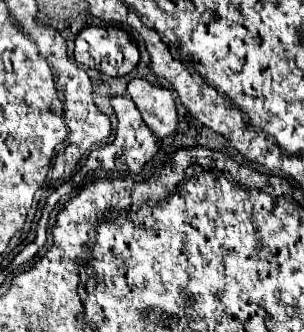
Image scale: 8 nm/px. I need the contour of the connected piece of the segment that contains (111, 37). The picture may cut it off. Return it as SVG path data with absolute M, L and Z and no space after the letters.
M85 27L75 39L75 59L109 77L125 77L139 63L139 47L125 29Z

